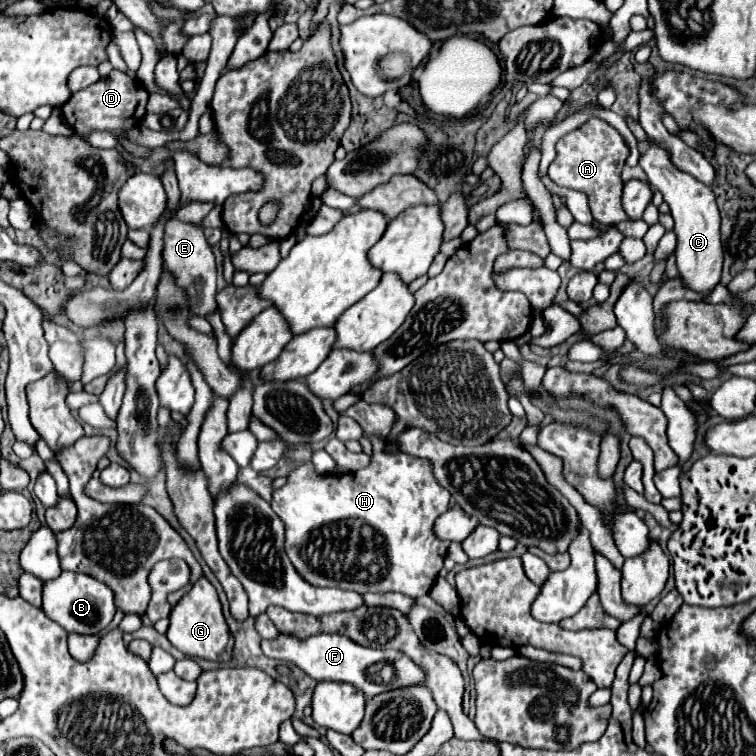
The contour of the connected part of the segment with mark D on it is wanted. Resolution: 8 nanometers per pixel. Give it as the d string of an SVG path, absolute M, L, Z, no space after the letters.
M112 70L106 78L100 78L92 86L76 92L64 106L62 114L66 122L76 130L76 134L88 134L92 130L112 130L118 132L120 128L138 126L142 116L146 114L146 102L148 102L148 90L134 82L126 72Z

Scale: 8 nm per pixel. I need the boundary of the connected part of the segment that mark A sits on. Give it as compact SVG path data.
M590 118L578 130L572 130L558 140L556 158L550 164L548 176L558 186L584 192L588 196L588 206L592 210L594 222L612 226L626 220L624 210L620 210L620 192L622 192L620 174L628 156L630 156L630 148L622 138L622 134L608 122Z

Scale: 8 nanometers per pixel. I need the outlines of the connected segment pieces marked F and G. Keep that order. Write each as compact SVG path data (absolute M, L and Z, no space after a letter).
M282 632L274 640L262 640L262 652L268 658L282 660L288 664L298 666L314 680L336 680L336 682L348 682L362 690L366 698L372 698L380 692L386 692L388 688L400 688L408 684L424 684L424 674L420 672L420 666L408 660L402 652L396 650L374 650L364 648L356 642L352 642L348 636L342 634L316 634L308 638L298 638L294 634Z
M202 576L196 586L172 608L170 628L166 632L170 644L190 658L204 658L212 662L230 662L234 654L234 636L224 620L216 588Z

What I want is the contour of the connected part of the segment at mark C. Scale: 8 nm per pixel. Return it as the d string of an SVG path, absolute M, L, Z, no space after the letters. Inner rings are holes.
M650 144L650 150L640 158L640 168L646 172L652 188L658 188L664 196L664 202L670 206L674 218L674 234L678 238L676 262L682 284L698 294L708 296L722 276L722 242L720 242L720 214L716 208L714 194L710 186L700 184L696 178L680 172L668 160L668 152Z

